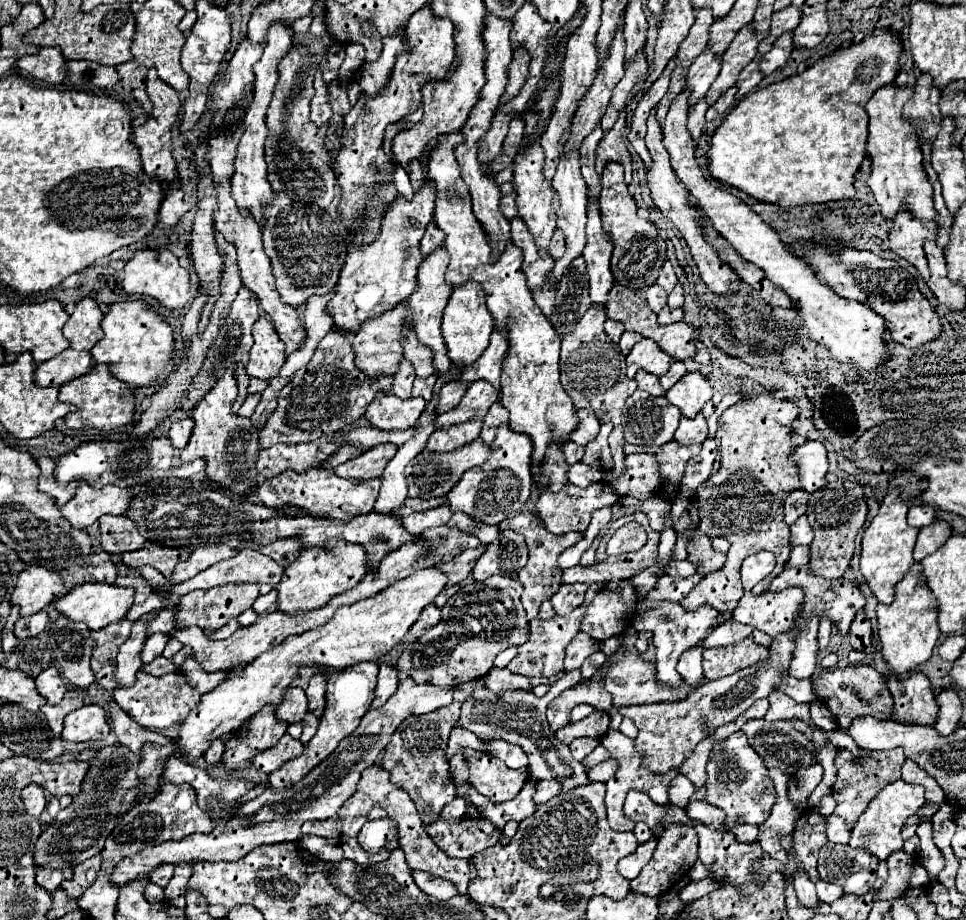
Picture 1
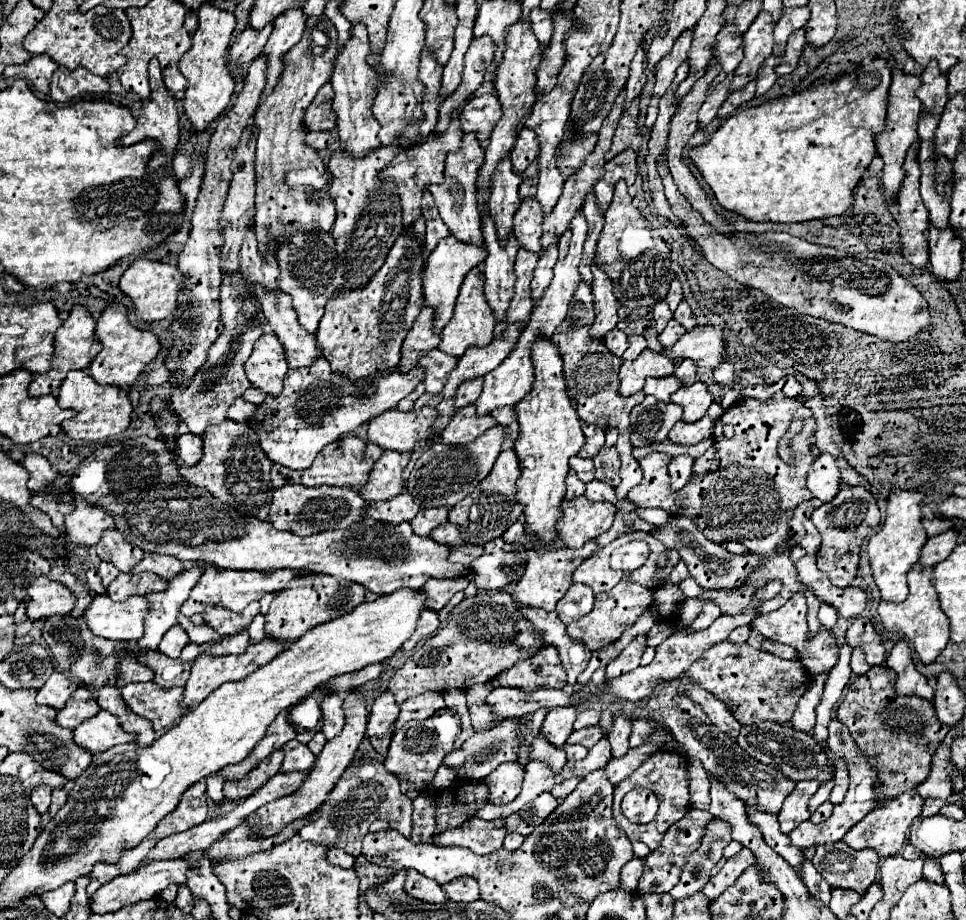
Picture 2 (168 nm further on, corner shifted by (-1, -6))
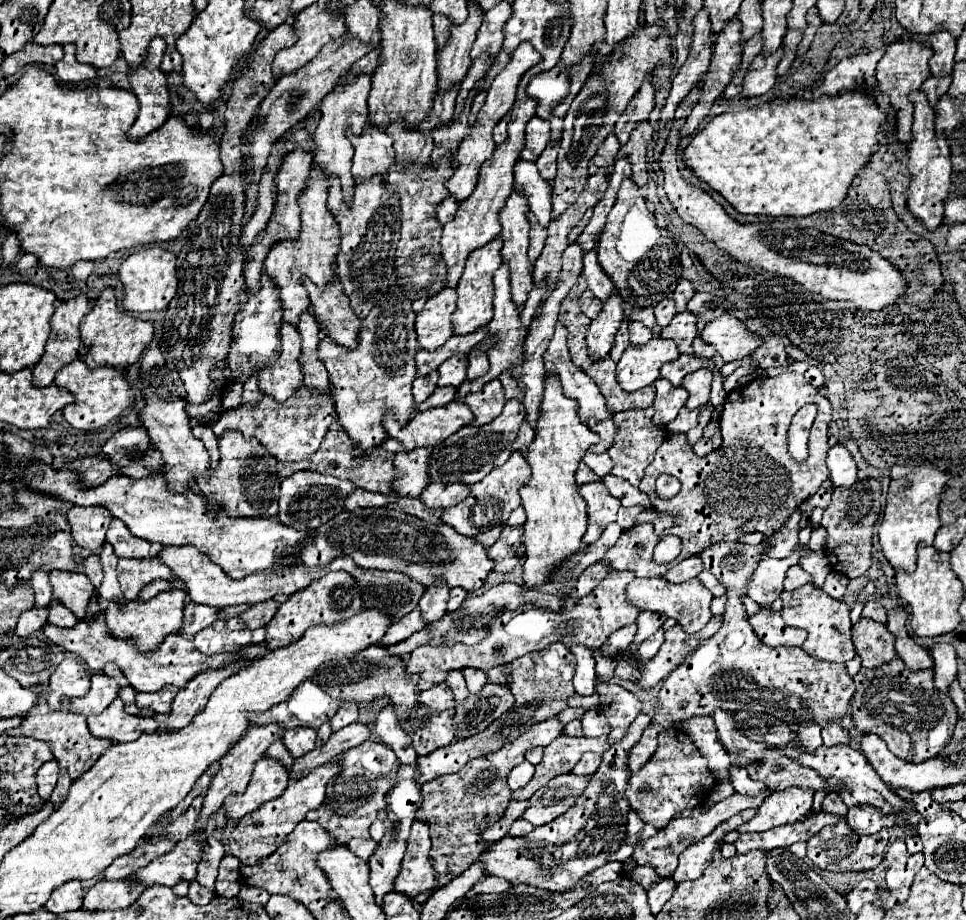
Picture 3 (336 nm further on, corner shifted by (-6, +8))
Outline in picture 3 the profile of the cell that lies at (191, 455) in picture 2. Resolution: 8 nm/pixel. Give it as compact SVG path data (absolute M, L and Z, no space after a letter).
M195 425L191 431L195 433L197 439L203 441L205 449L209 451L209 455L211 455L211 469L217 469L217 465L219 465L219 449L217 449L217 437L211 431L211 427L209 425Z

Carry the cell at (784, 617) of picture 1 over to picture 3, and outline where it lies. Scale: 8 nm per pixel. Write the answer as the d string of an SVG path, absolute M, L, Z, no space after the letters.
M811 583L793 591L783 591L781 599L783 599L781 617L785 619L785 623L791 627L801 627L809 633L807 641L803 643L805 653L825 659L825 661L835 661L835 663L845 663L855 657L855 649L851 641L849 607L843 601L829 597L827 593L823 593Z

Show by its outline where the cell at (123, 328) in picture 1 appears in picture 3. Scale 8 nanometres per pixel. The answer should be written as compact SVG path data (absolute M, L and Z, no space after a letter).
M111 287L101 291L101 297L95 301L95 307L91 313L87 313L81 321L81 345L87 347L85 363L89 367L99 367L99 365L111 365L111 367L127 367L133 365L143 349L151 343L153 339L153 323L151 321L141 321L137 317L131 317L123 313L117 307L117 297Z

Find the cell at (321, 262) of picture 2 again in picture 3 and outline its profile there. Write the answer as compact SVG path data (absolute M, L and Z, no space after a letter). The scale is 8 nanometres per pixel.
M339 279L331 281L325 289L317 289L313 281L303 281L319 329L331 337L337 345L353 351L361 329L361 319L349 309L349 299L341 293Z

